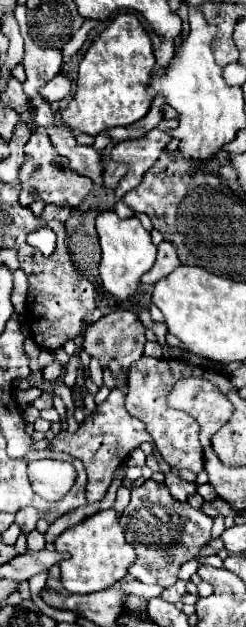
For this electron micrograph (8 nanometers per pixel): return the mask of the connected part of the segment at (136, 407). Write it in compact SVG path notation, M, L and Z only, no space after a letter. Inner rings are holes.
M143 355L131 365L131 385L127 383L127 411L145 423L147 431L155 439L155 447L161 457L175 469L189 469L193 473L203 471L203 447L199 445L199 425L183 411L167 407L167 393L177 379L189 377L189 363L181 359L153 359Z

